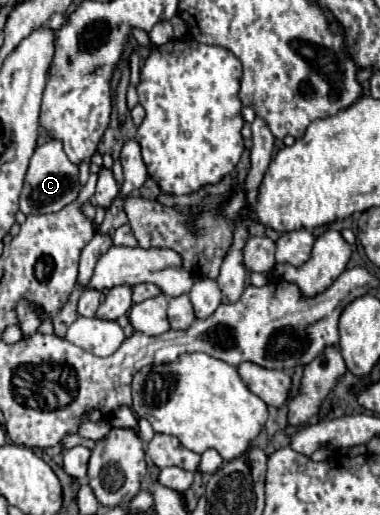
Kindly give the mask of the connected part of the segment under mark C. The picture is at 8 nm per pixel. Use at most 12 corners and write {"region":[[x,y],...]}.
{"region":[[38,145],[20,193],[24,215],[56,213],[80,193],[62,147]]}

